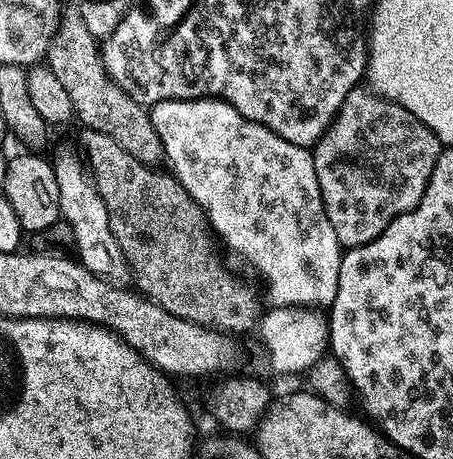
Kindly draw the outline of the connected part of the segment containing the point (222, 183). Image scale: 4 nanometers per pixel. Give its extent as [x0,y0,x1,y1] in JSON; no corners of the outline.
[149,100,340,308]

